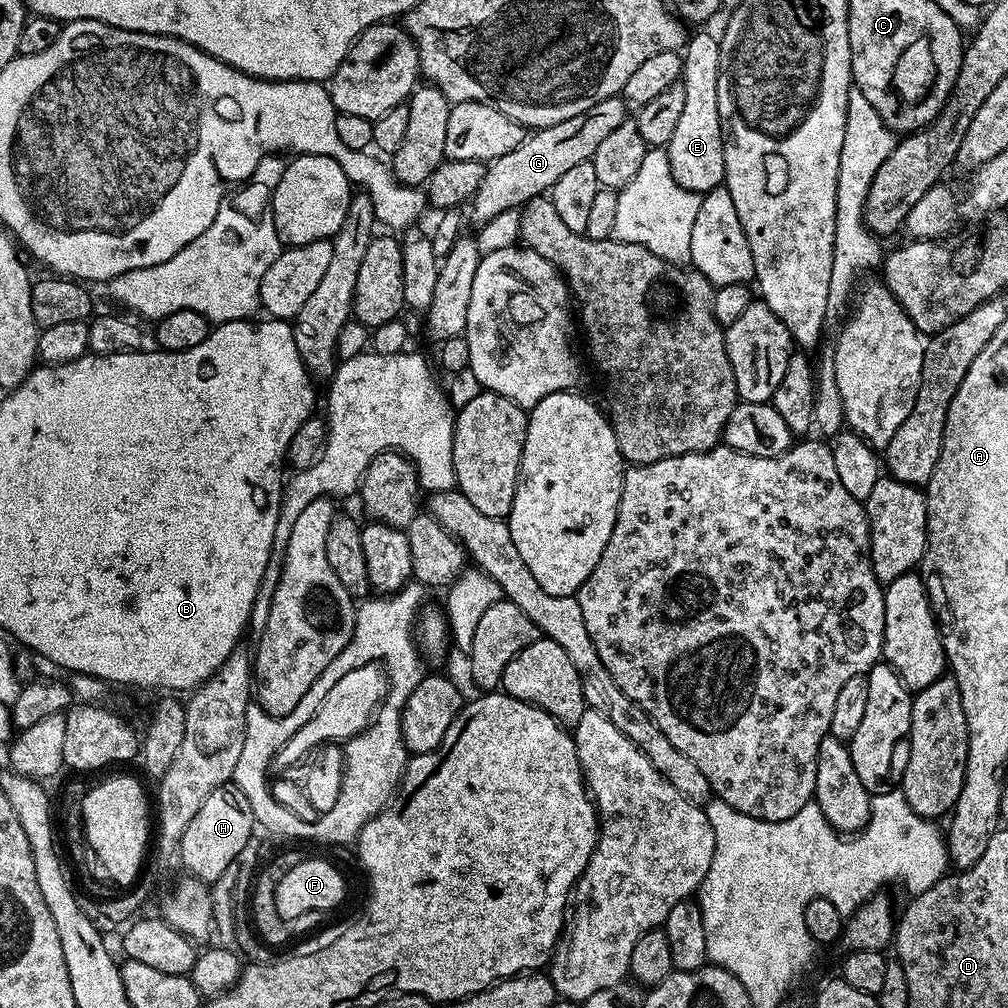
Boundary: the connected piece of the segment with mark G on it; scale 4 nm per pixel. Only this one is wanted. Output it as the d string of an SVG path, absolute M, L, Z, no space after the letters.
M611 96L574 118L566 118L566 122L535 129L531 134L525 135L523 142L514 146L510 154L502 154L502 158L487 161L482 186L478 186L470 201L476 224L484 225L503 211L523 209L535 196L545 195L551 190L554 182L558 182L558 178L562 178L566 170L591 160L599 144L624 124L624 108L626 109L626 104L620 96Z

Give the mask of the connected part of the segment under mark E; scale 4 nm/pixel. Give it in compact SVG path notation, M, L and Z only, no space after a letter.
M700 30L697 36L689 35L682 49L684 70L682 83L686 92L686 103L674 138L668 143L670 170L678 182L691 192L705 193L721 187L724 183L724 131L720 129L718 114L718 70L720 69L720 42L710 33Z

